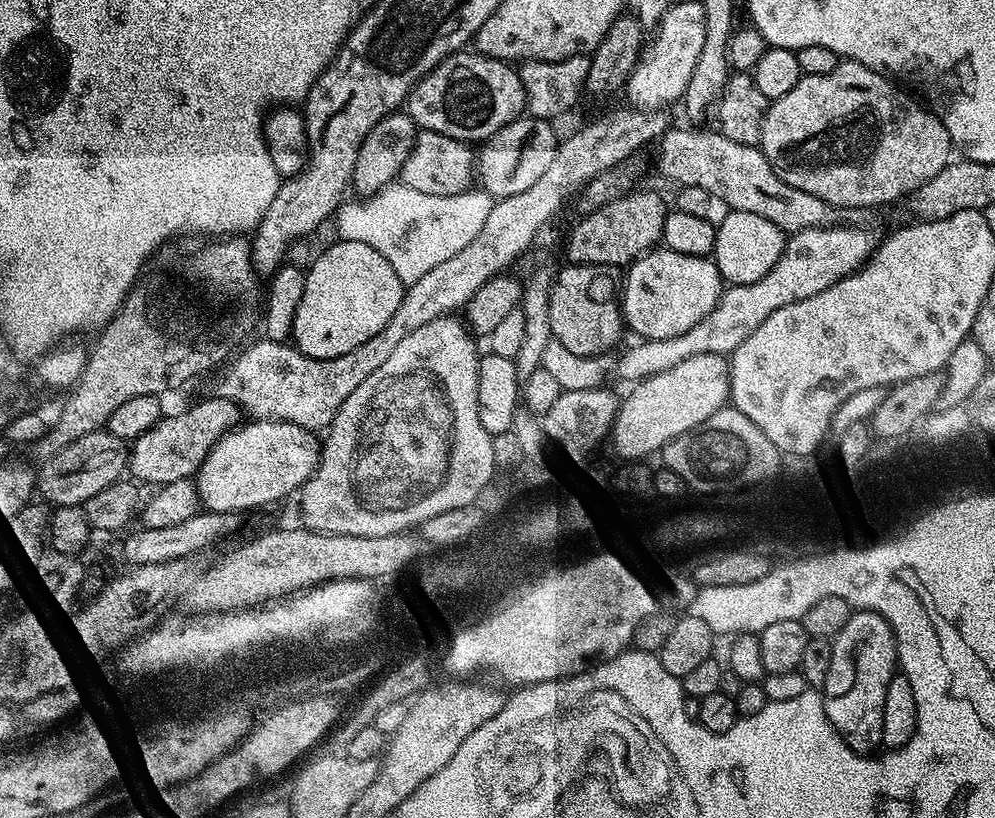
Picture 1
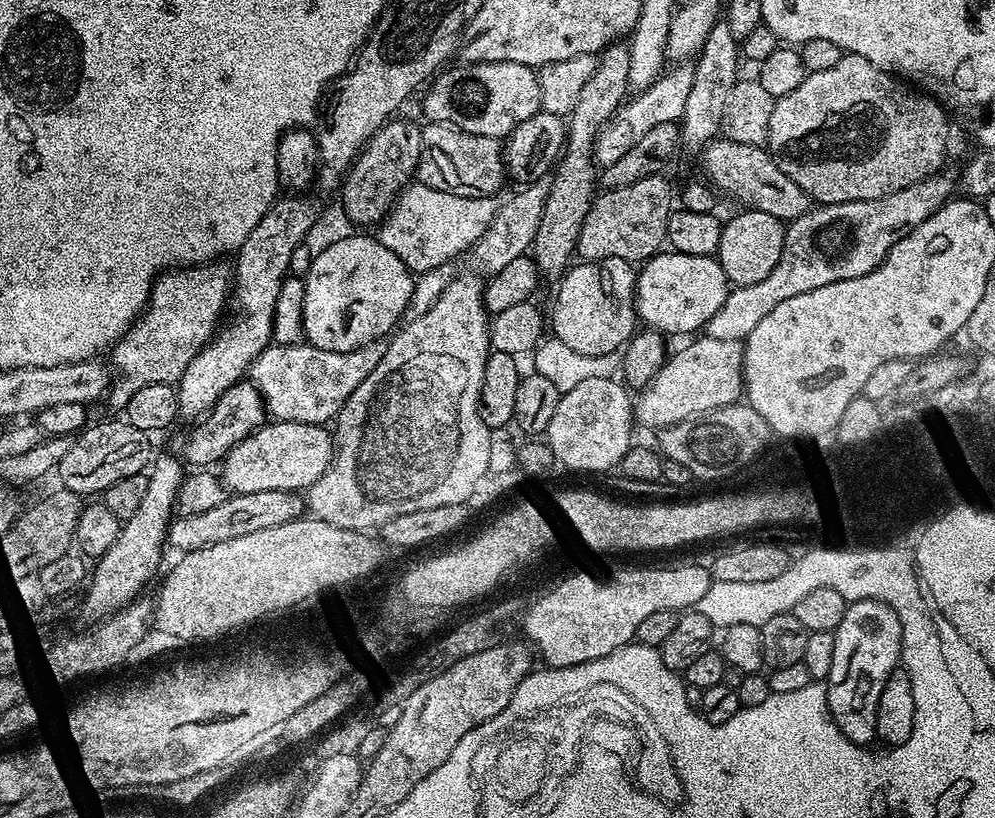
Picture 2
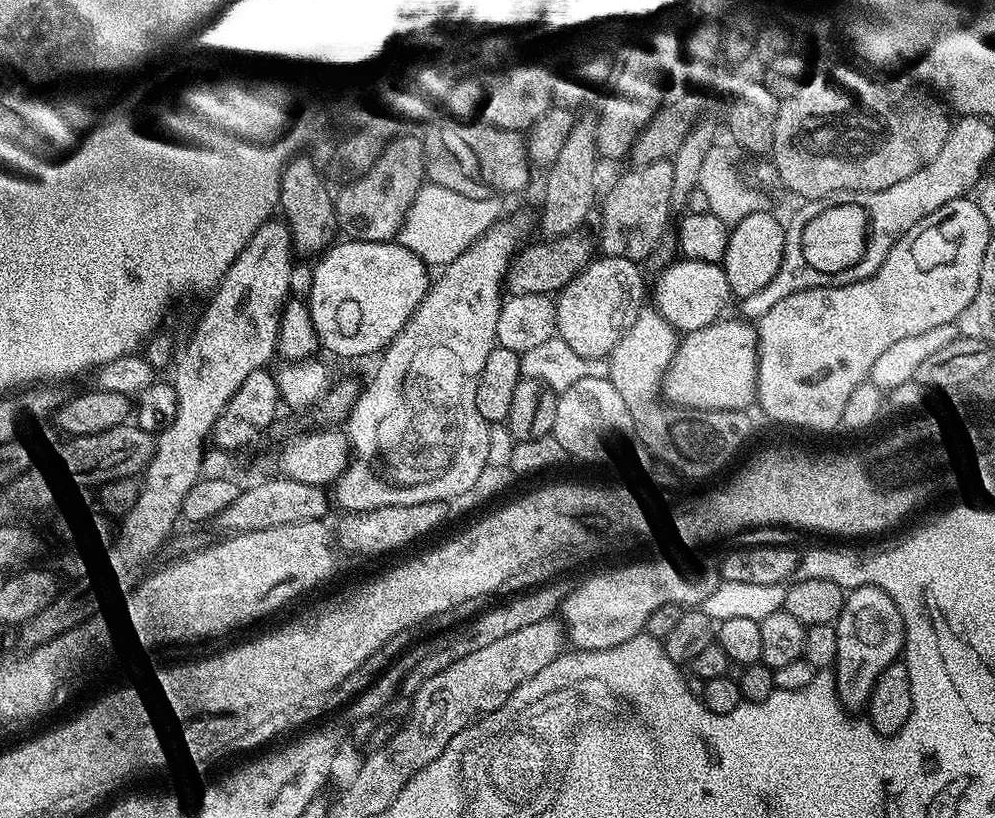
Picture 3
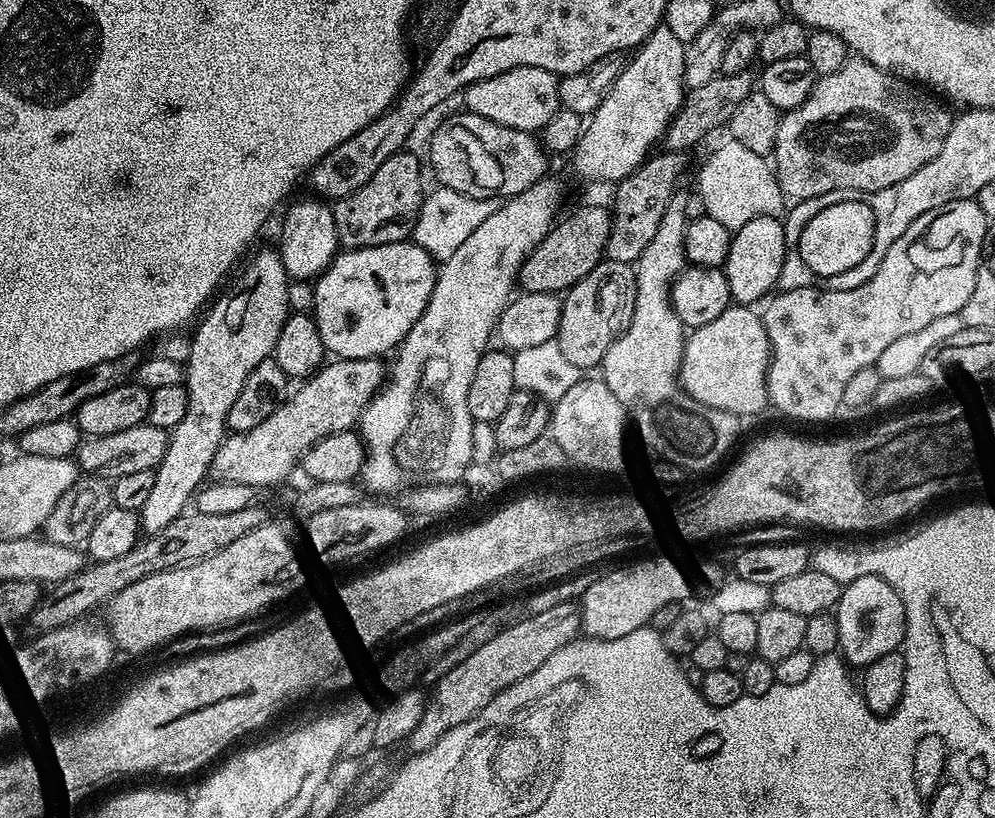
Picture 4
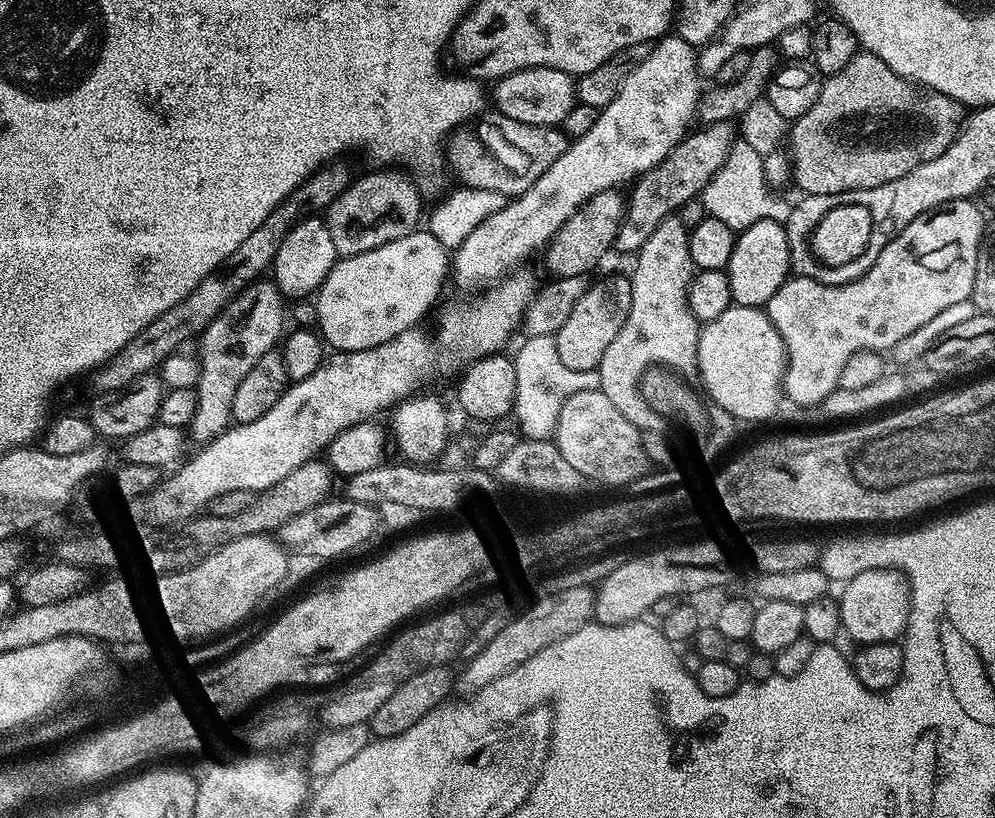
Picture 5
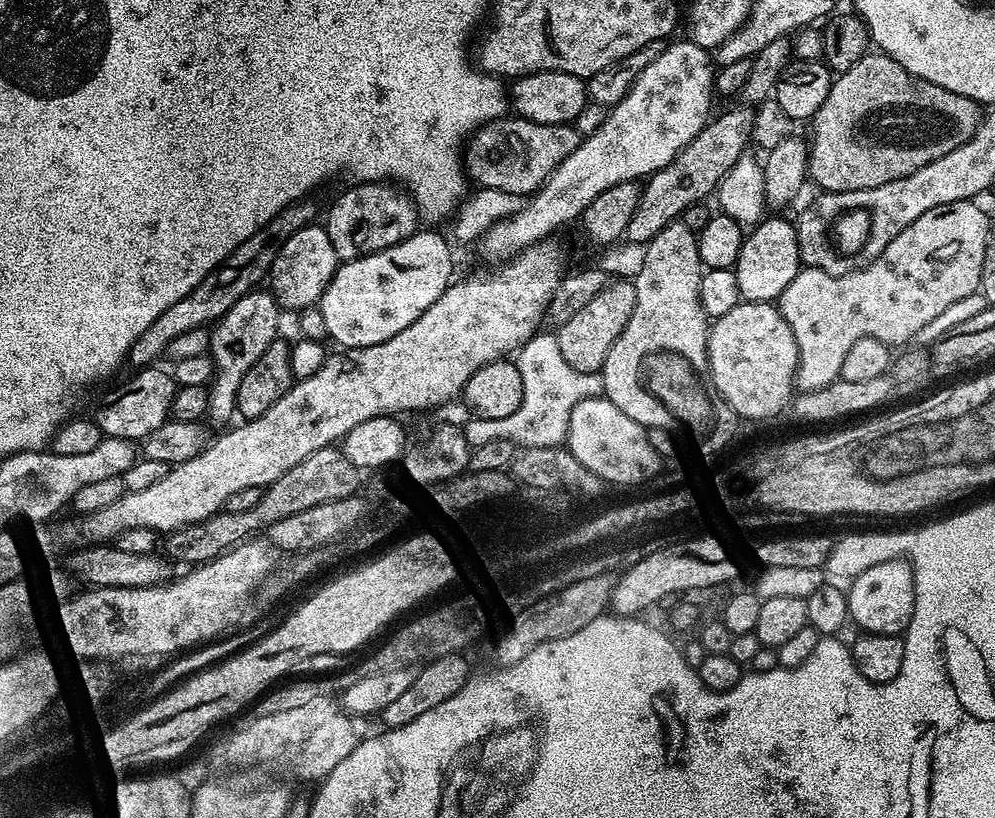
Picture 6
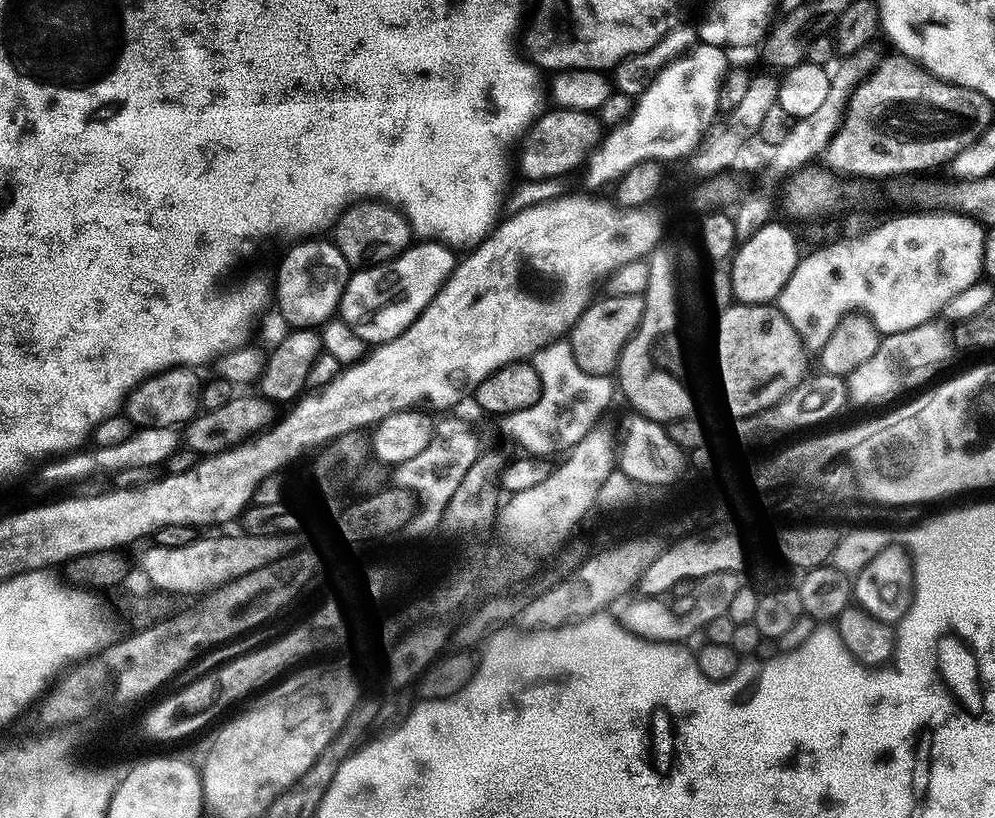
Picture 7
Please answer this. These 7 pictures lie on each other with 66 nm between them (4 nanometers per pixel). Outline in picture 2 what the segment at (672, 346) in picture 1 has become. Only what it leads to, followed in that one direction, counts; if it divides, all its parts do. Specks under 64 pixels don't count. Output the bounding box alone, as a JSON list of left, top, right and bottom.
[706,175,953,341]

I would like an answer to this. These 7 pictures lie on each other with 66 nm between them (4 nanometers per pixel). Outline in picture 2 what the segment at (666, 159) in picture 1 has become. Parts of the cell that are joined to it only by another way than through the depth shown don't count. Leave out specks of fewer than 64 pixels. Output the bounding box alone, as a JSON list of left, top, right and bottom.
[703,138,810,222]

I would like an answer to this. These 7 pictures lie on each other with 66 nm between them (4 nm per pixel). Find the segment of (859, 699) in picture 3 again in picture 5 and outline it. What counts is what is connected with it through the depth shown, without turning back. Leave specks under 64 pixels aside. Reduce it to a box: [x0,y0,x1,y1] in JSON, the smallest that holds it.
[838,568,912,646]

